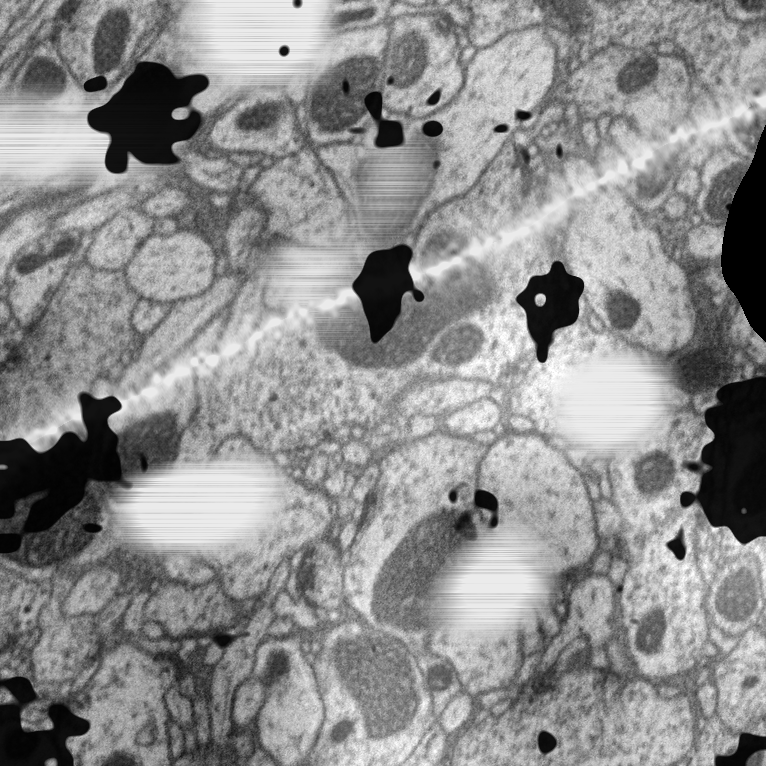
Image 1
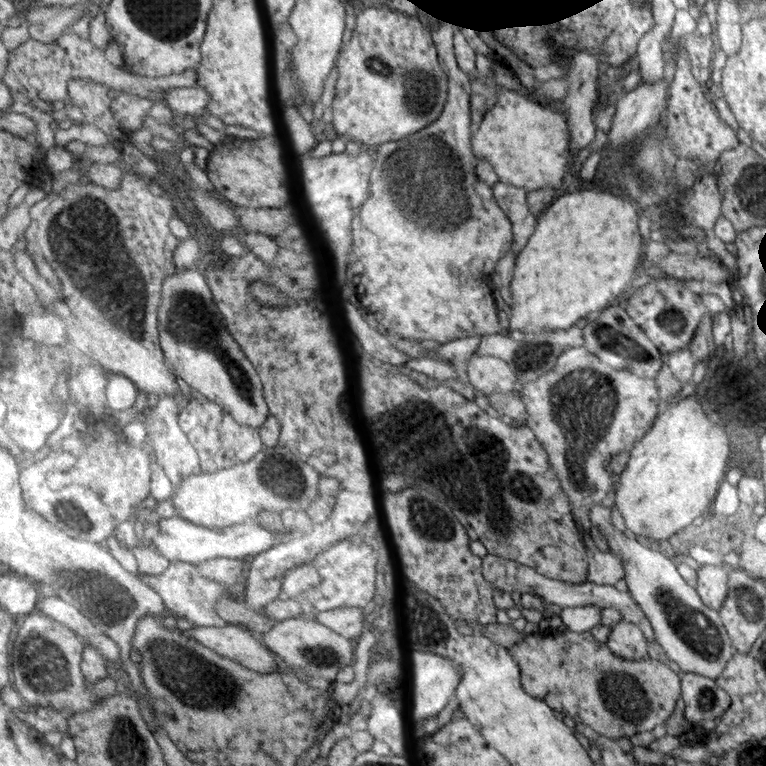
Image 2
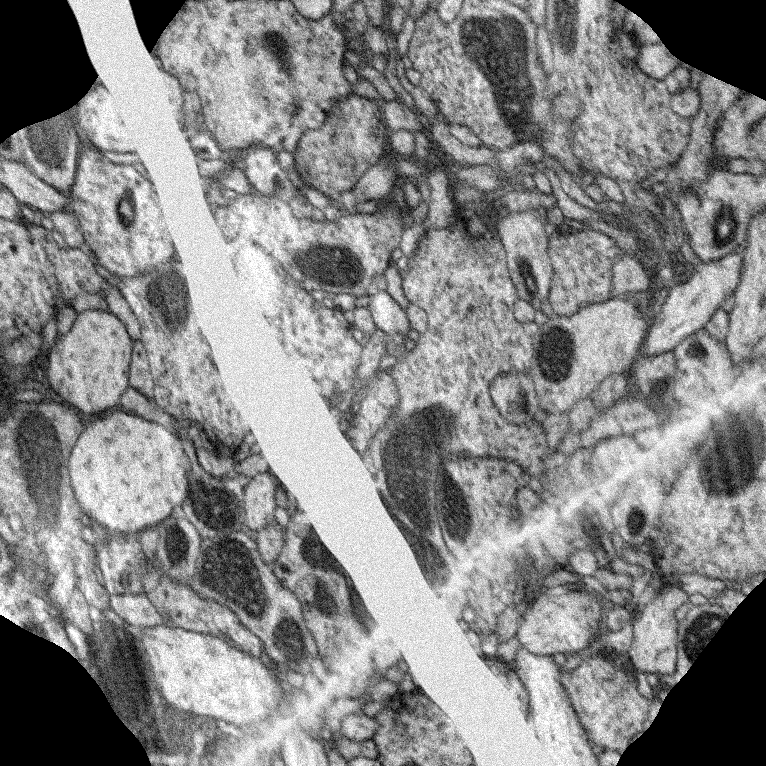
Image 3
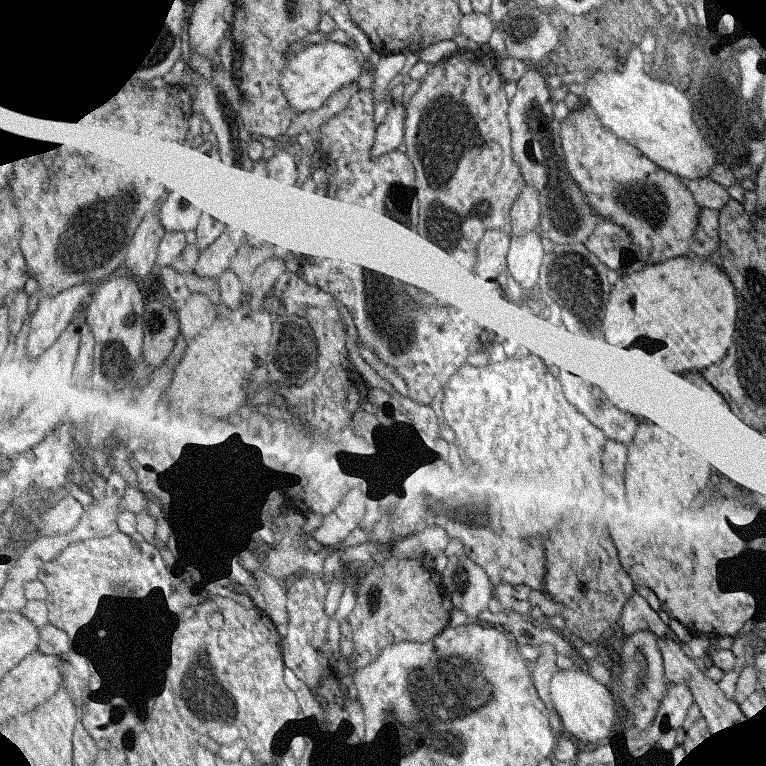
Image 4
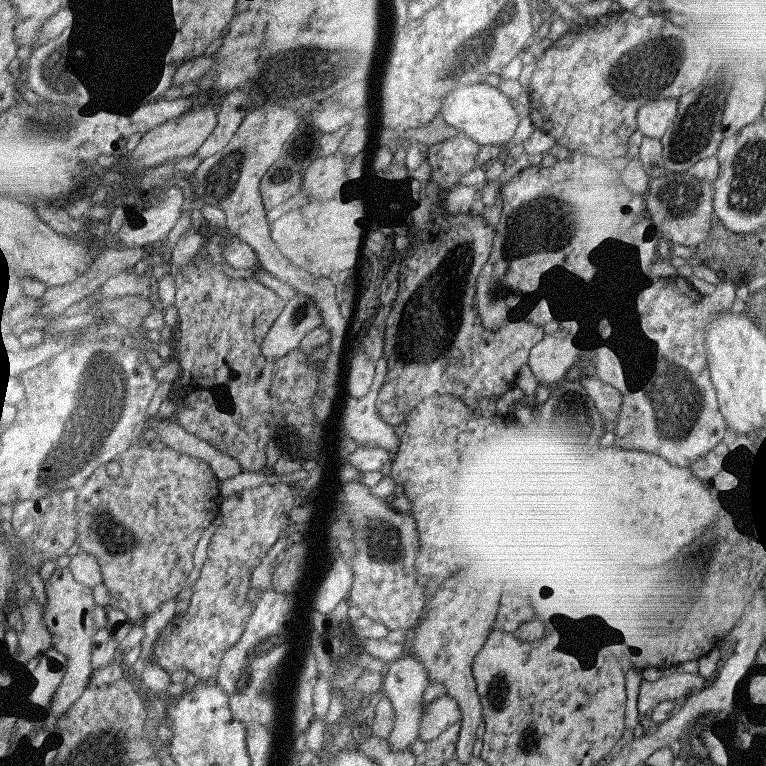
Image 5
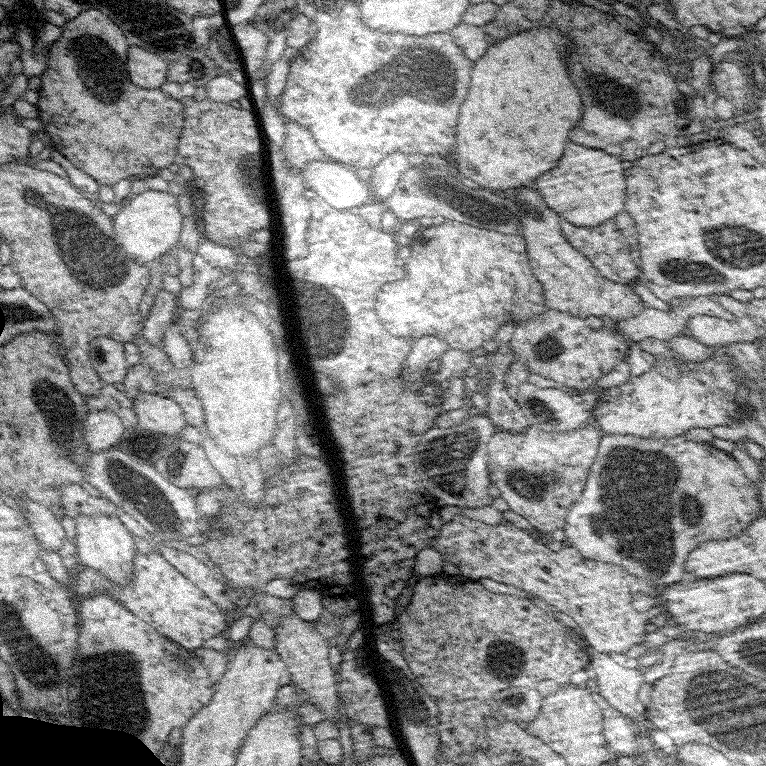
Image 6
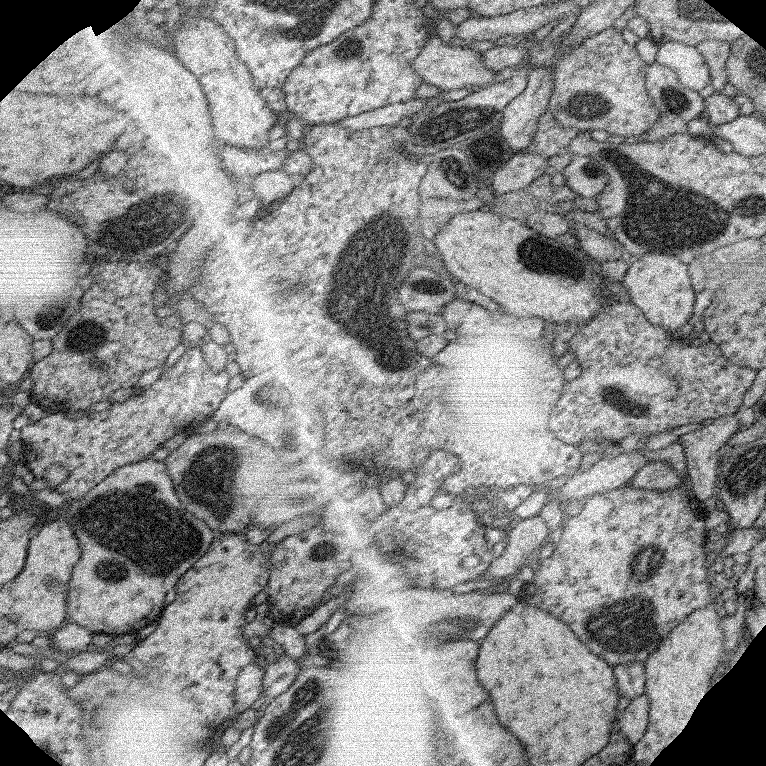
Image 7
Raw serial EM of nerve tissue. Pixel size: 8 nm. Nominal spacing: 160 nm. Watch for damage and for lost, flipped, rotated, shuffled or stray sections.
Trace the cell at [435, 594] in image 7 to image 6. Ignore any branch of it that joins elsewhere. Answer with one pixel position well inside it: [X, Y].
[571, 285]

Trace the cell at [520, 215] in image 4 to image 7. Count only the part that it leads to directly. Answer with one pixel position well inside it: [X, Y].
[659, 475]

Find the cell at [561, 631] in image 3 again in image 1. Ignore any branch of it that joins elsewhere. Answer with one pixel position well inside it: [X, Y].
[421, 72]

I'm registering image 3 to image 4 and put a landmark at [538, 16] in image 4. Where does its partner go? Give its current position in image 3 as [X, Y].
[284, 758]

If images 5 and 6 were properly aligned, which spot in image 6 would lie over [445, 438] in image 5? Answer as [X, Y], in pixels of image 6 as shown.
[430, 312]

